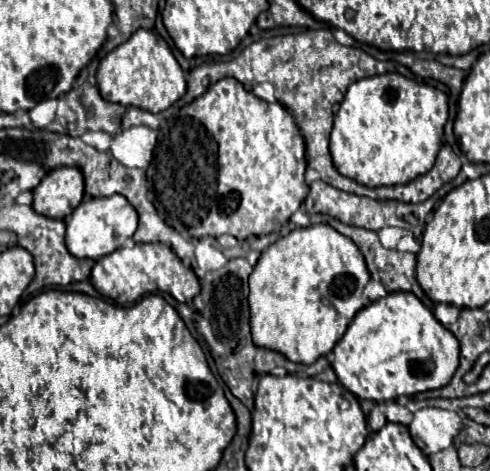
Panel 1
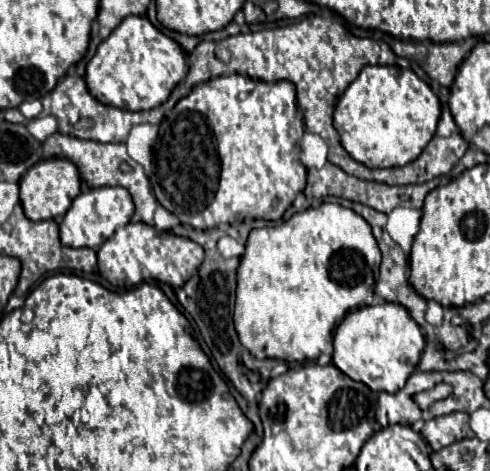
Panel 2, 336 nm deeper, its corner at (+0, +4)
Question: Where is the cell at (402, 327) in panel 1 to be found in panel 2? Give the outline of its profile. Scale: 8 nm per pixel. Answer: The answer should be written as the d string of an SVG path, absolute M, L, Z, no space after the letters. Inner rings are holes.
M382 303L382 305L370 305L356 309L344 317L344 321L336 327L334 333L334 355L332 363L350 379L360 381L368 385L372 391L386 391L386 393L396 393L404 387L408 377L416 369L416 361L426 347L426 339L418 327L418 323L410 317L408 309L400 303Z

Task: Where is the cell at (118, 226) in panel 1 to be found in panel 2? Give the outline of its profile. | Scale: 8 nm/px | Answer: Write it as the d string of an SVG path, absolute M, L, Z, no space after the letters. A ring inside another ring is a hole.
M98 187L90 189L88 193L82 193L74 199L72 207L64 215L64 221L60 223L60 241L66 247L88 247L98 249L108 237L114 235L116 229L130 223L130 217L134 213L134 203L128 191L124 187Z

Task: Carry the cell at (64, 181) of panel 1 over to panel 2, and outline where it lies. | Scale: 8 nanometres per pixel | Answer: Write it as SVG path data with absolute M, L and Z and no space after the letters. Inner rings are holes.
M64 157L40 161L32 169L28 169L28 173L20 179L20 201L24 207L24 215L32 221L54 219L58 215L64 215L78 195L80 195L78 169L70 159Z

